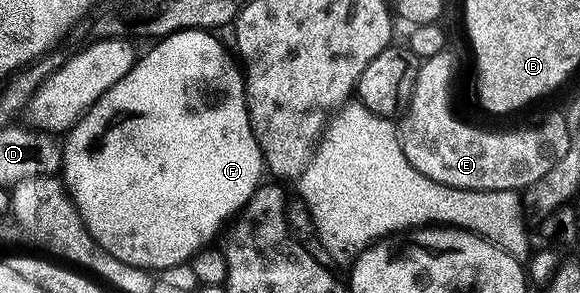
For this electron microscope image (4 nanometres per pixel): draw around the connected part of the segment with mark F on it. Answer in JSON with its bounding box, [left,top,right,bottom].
[62,30,265,272]

